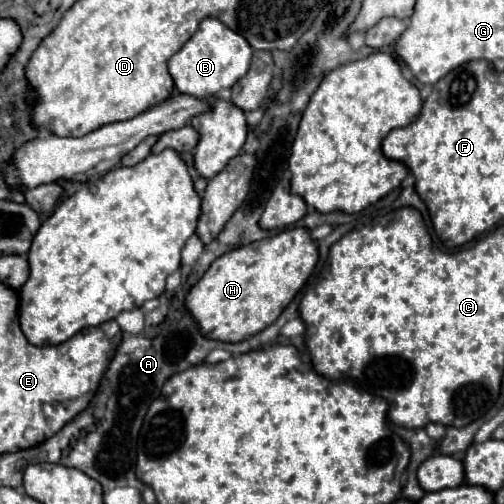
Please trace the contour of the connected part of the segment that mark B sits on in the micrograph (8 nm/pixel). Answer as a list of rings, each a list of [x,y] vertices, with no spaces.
[[[207,17],[201,21],[197,33],[169,59],[169,73],[181,93],[207,99],[223,89],[231,89],[247,73],[251,55],[253,49],[245,37],[231,31],[219,19]]]

